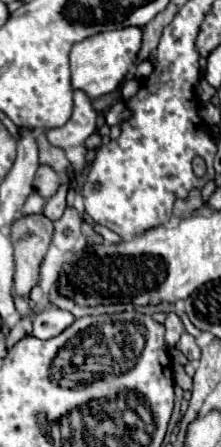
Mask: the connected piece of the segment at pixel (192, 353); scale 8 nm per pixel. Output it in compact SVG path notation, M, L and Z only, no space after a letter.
M182 333L180 341L178 341L178 349L186 355L186 359L188 359L188 361L196 361L196 359L200 357L200 349L198 349L198 345L196 345L194 337L192 337L192 335L188 335L188 333Z

